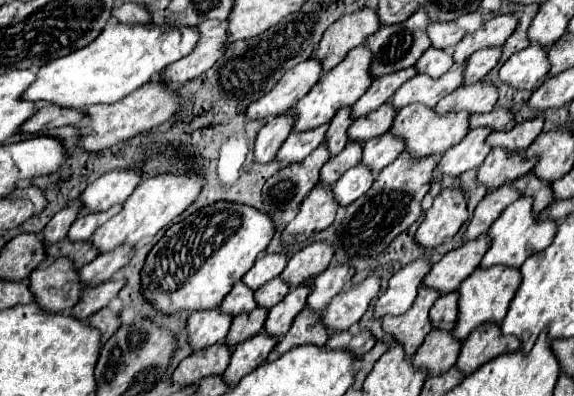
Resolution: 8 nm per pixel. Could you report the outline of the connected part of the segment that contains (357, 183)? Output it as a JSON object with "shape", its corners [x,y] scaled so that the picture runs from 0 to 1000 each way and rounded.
{"shape":[[[618,419],[608,424],[580,470],[580,490],[584,490],[584,510],[591,520],[608,520],[611,510],[618,510],[625,495],[632,495],[646,465],[650,465],[653,444],[646,439],[643,424],[636,419]]]}

